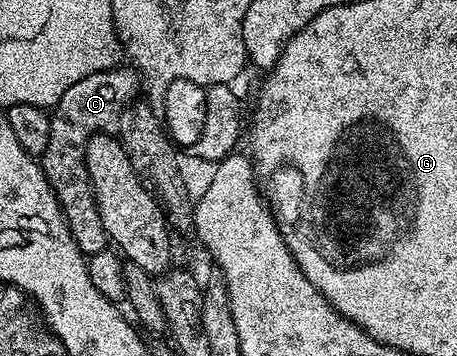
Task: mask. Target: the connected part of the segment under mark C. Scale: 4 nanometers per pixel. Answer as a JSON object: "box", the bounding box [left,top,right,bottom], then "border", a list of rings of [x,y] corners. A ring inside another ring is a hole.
{"box":[39,65,142,257],"border":[[[121,65],[112,67],[108,71],[90,73],[90,77],[82,77],[82,81],[74,81],[66,93],[51,108],[48,120],[50,121],[50,141],[46,144],[43,155],[39,156],[40,168],[44,170],[46,181],[50,189],[54,189],[54,197],[66,217],[66,225],[78,245],[78,249],[87,257],[94,253],[102,253],[109,250],[110,240],[106,229],[102,225],[102,217],[98,213],[96,198],[92,192],[92,186],[88,180],[88,170],[84,164],[84,147],[88,144],[93,135],[108,133],[119,124],[122,113],[126,108],[131,107],[136,95],[140,91],[142,76],[135,67],[131,65]]]}

